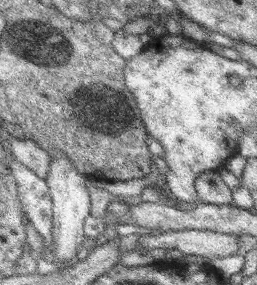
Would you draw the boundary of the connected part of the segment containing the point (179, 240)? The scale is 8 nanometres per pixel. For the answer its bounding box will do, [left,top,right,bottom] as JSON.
[137,230,239,261]

